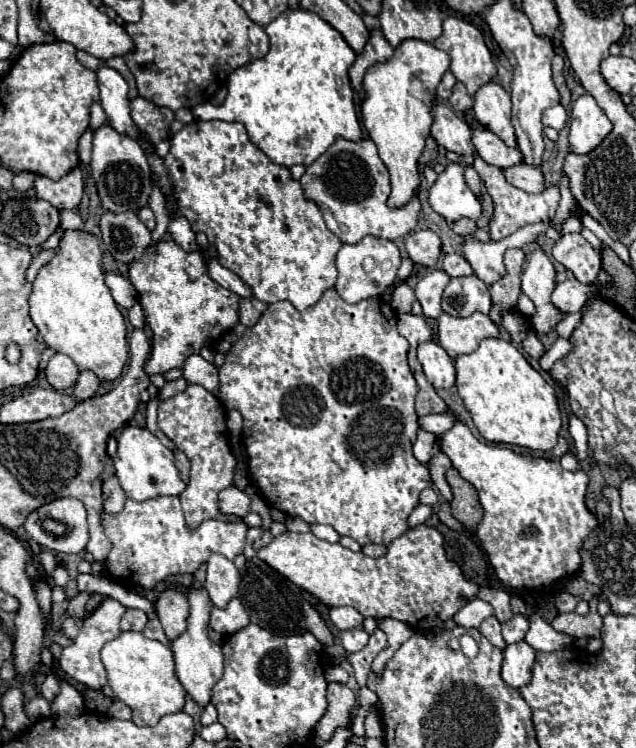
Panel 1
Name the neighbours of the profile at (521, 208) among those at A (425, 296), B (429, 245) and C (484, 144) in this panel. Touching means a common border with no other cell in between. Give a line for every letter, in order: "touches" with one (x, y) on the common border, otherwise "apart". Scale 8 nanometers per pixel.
A: apart
B: apart
C: touches (488, 163)

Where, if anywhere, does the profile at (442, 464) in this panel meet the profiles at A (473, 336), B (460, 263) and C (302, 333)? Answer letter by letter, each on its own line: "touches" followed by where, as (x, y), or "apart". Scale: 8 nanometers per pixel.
A: apart
B: apart
C: touches (430, 474)

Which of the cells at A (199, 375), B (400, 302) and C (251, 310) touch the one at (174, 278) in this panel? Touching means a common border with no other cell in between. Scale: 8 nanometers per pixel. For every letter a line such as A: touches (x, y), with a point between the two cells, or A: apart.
A: touches (188, 357)
B: apart
C: touches (238, 310)

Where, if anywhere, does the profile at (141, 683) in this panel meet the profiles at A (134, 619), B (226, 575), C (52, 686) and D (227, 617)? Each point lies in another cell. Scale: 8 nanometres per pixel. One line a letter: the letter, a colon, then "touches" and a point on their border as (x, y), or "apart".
A: touches (132, 630)
B: apart
C: apart
D: apart

